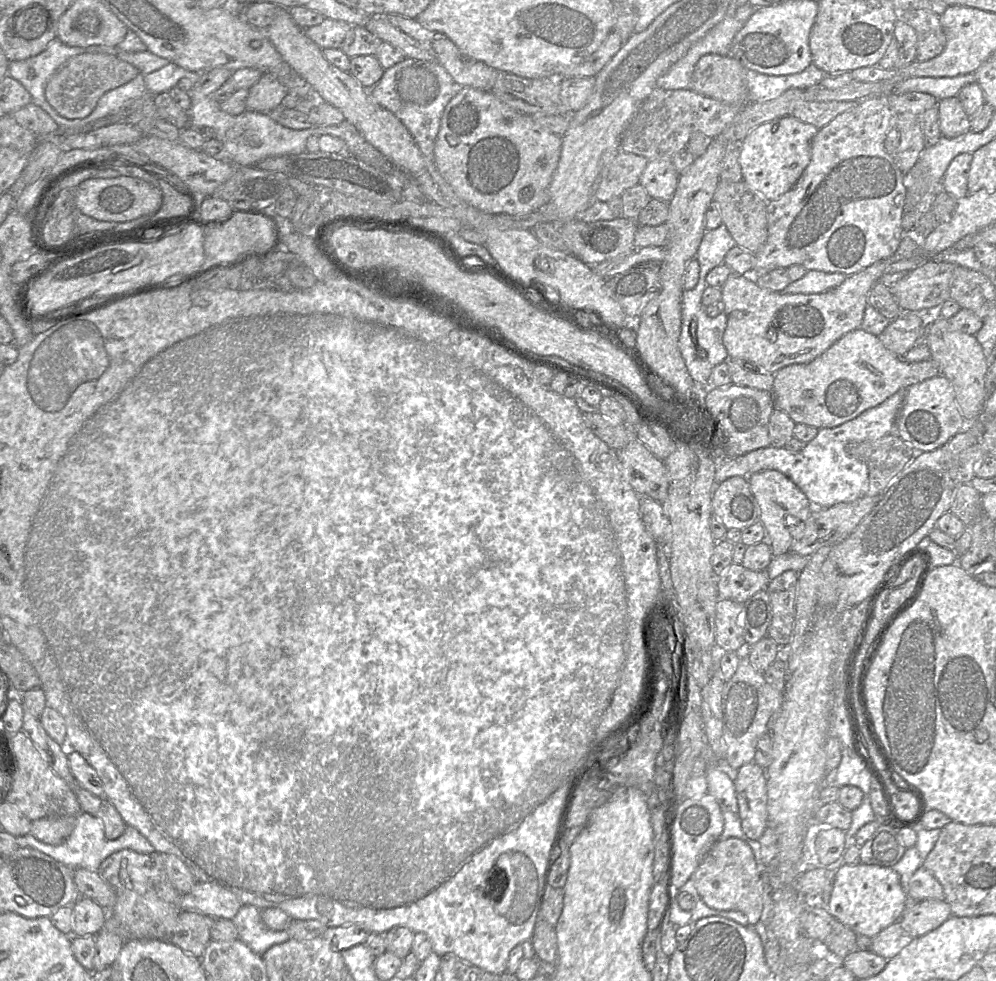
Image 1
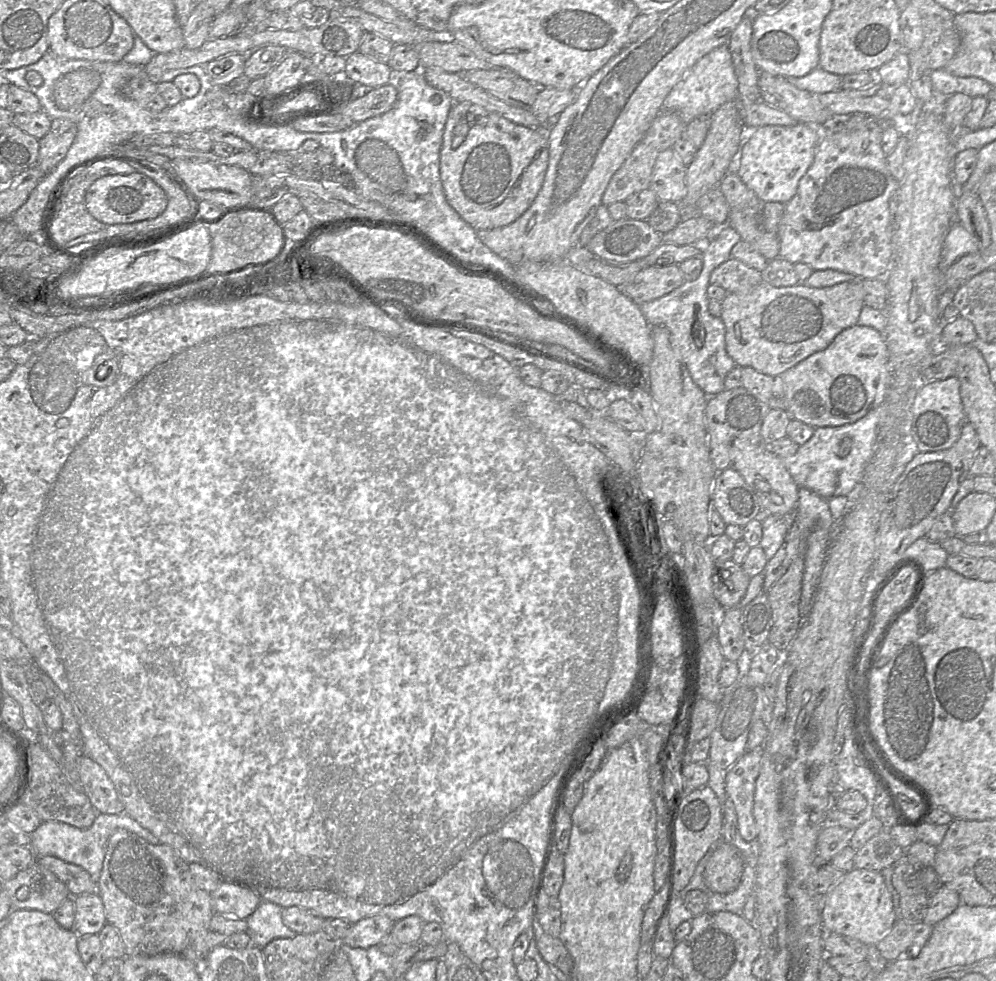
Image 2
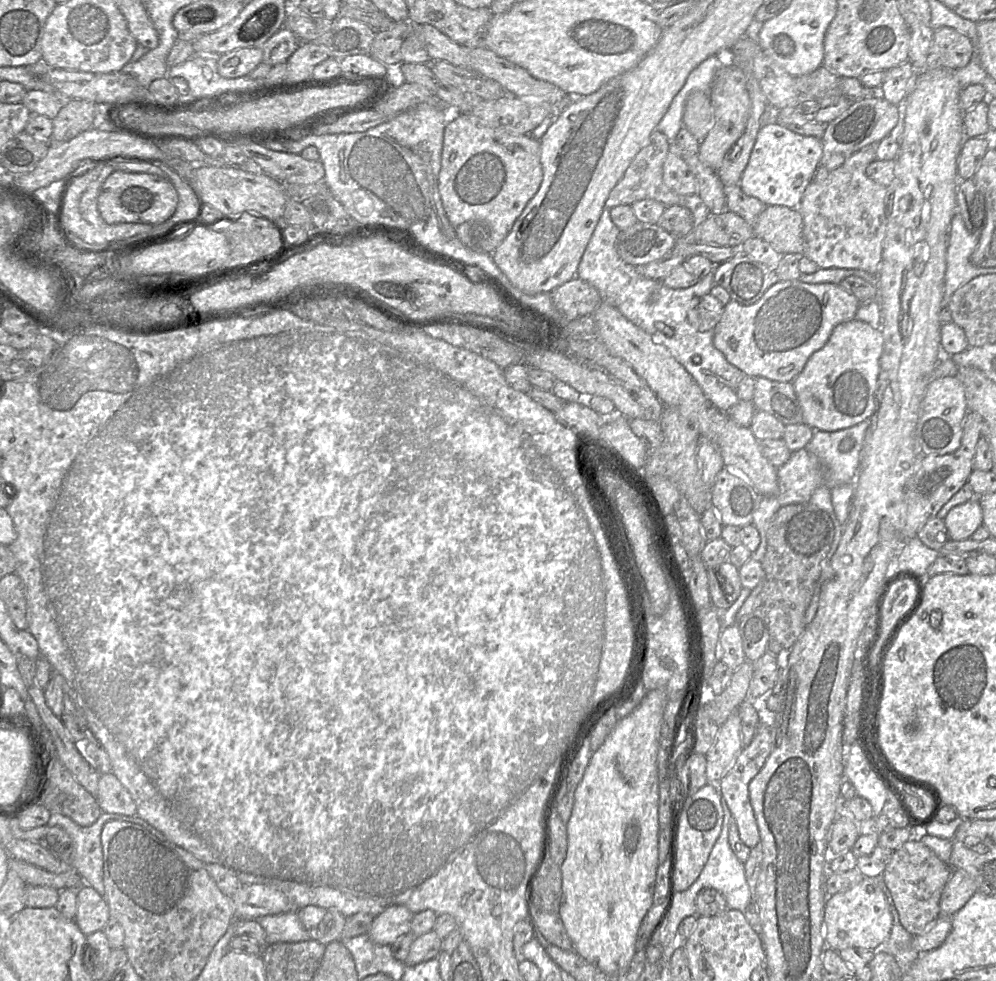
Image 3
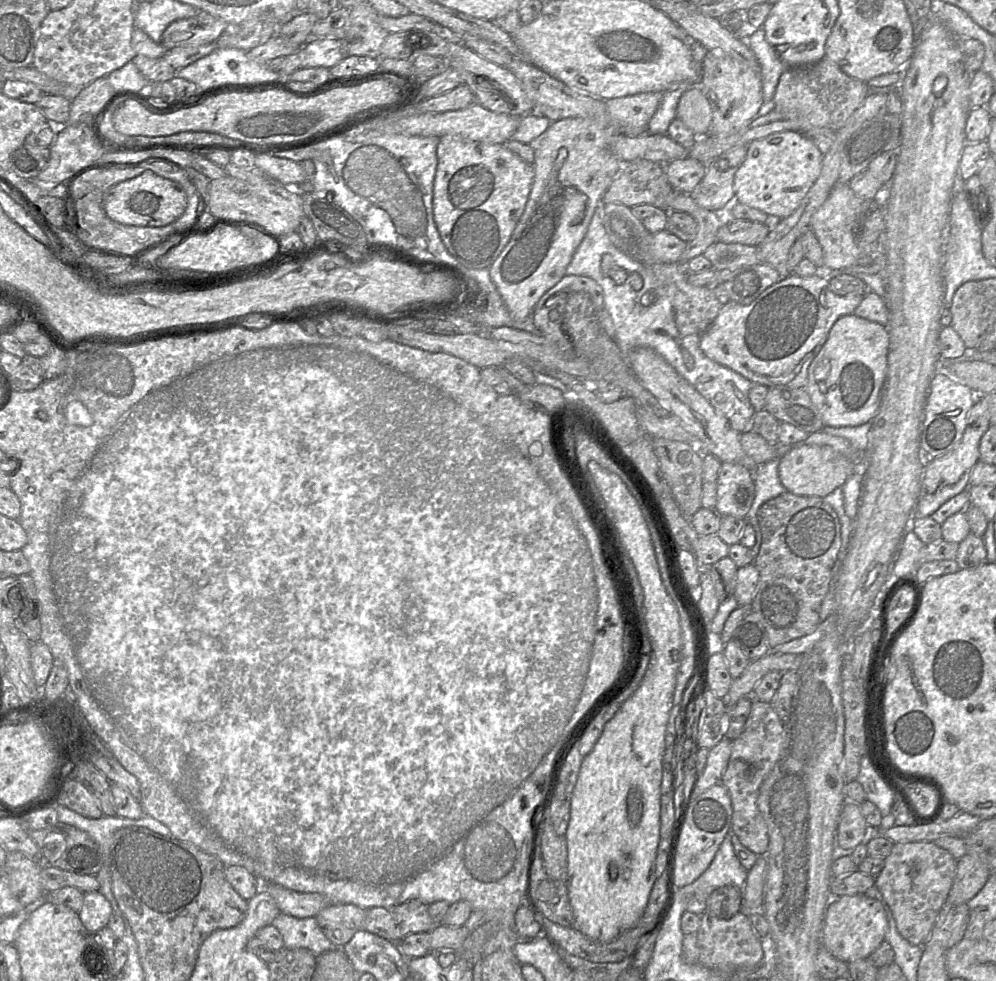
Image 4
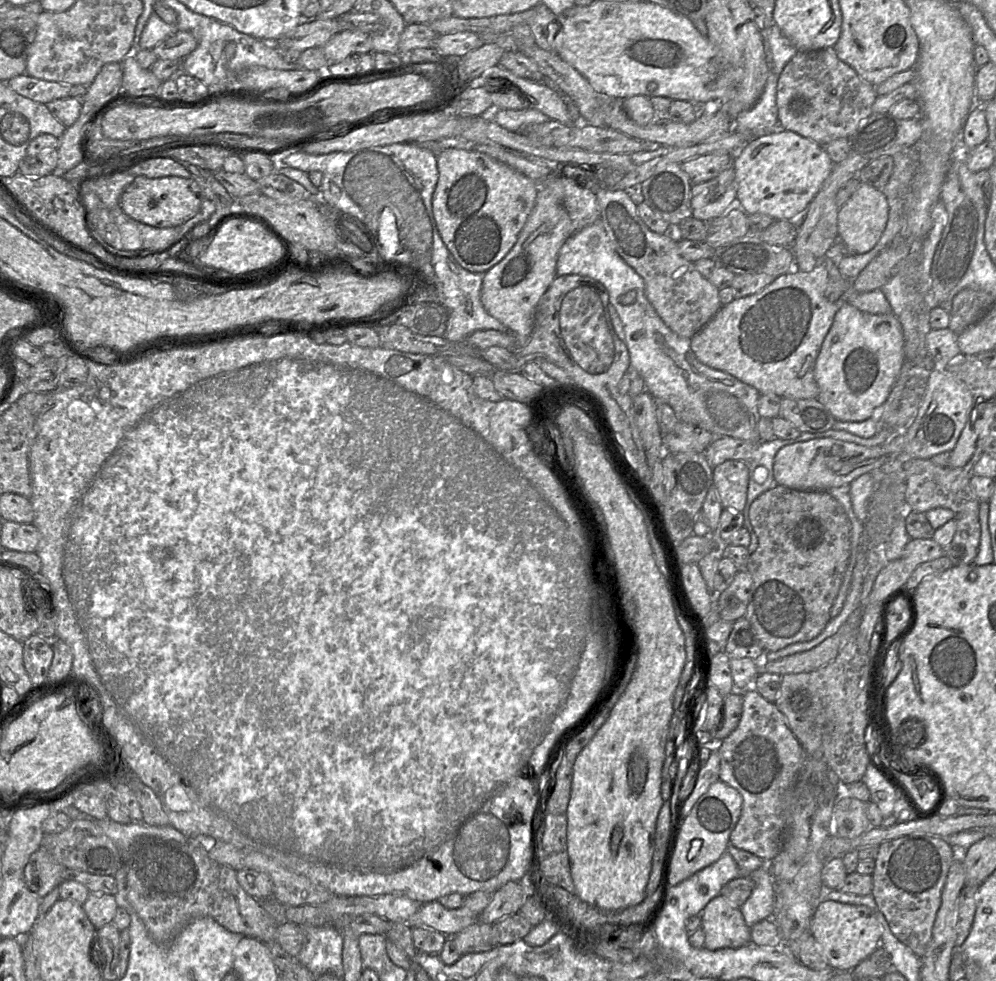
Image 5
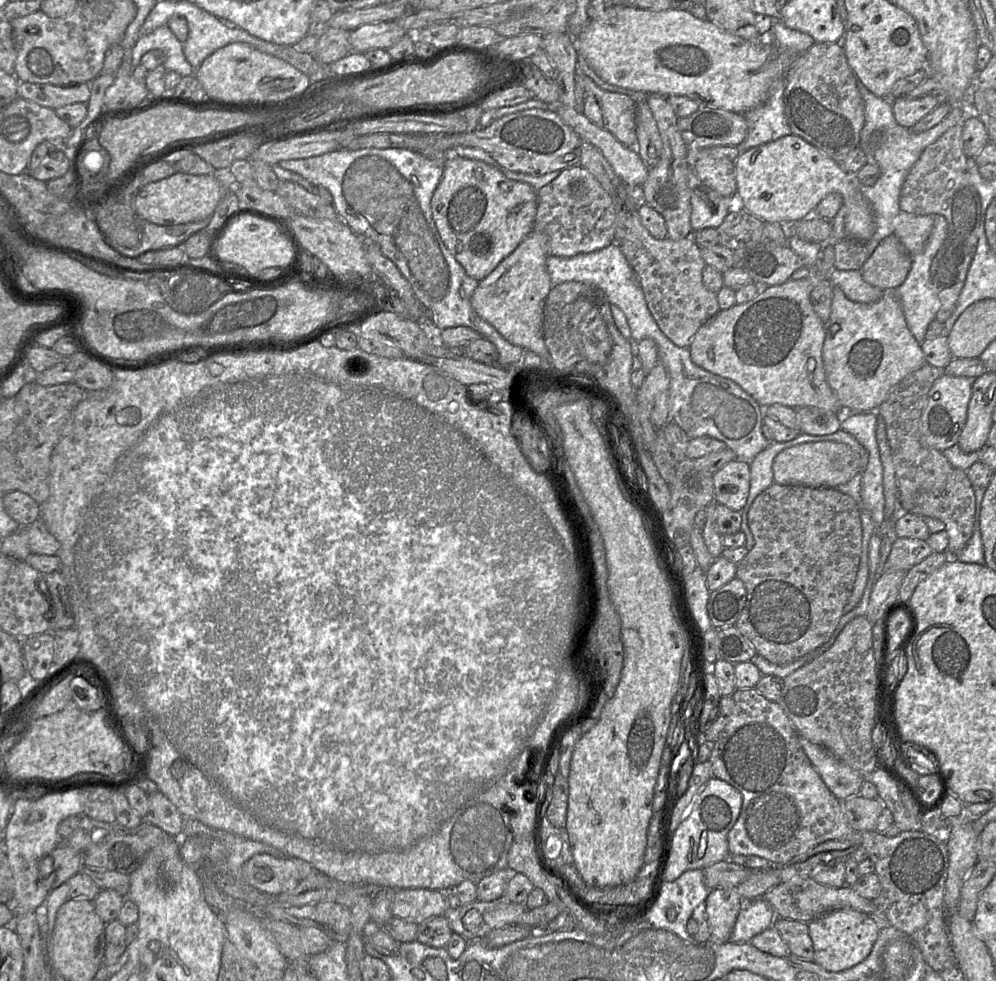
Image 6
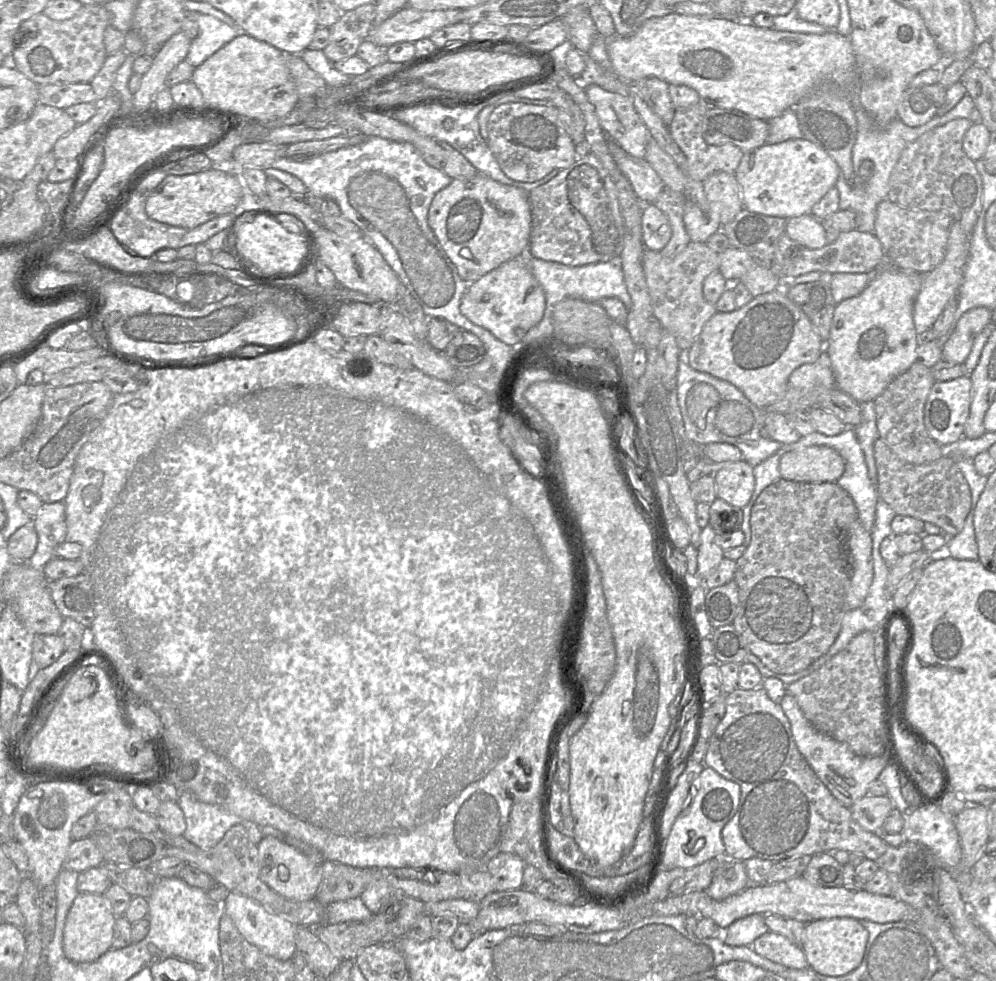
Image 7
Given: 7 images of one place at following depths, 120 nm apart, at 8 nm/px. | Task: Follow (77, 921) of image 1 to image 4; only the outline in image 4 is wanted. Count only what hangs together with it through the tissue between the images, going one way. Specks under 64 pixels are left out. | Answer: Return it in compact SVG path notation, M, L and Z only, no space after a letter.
M92 891L84 893L78 914L86 930L94 933L108 925L113 910L110 902L99 891Z

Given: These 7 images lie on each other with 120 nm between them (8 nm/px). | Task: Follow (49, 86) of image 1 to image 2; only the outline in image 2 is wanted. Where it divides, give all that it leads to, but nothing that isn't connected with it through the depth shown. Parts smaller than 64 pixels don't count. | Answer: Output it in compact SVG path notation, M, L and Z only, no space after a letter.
M80 69L61 76L54 84L53 99L62 110L81 107L101 84L101 75Z

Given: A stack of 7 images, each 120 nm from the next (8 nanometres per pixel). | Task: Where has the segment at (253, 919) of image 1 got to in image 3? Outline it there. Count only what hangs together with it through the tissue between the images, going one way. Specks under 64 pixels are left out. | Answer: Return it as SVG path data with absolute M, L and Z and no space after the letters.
M297 911L265 915L256 920L266 932L266 945L311 940L311 936L301 923Z

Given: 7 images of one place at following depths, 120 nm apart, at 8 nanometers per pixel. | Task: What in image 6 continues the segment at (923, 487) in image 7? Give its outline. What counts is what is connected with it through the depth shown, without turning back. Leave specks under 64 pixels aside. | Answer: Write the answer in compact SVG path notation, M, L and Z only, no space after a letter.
M953 468L949 475L944 490L939 495L932 493L923 493L916 496L916 504L911 509L911 513L922 518L934 518L945 525L945 531L948 534L948 546L945 552L950 556L955 555L964 548L973 534L973 525L975 518L975 495L966 471Z

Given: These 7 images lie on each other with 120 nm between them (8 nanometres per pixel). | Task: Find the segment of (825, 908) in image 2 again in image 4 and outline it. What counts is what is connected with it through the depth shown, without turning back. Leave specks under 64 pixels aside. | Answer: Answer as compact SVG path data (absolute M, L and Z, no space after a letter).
M863 894L832 897L827 905L823 928L822 945L839 960L846 963L867 958L884 941L888 922L884 908L876 899Z

